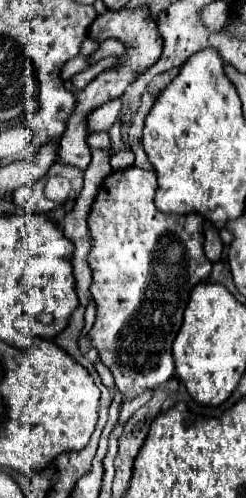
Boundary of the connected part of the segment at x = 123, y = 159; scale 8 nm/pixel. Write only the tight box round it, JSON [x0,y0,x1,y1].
[109,150,133,170]

